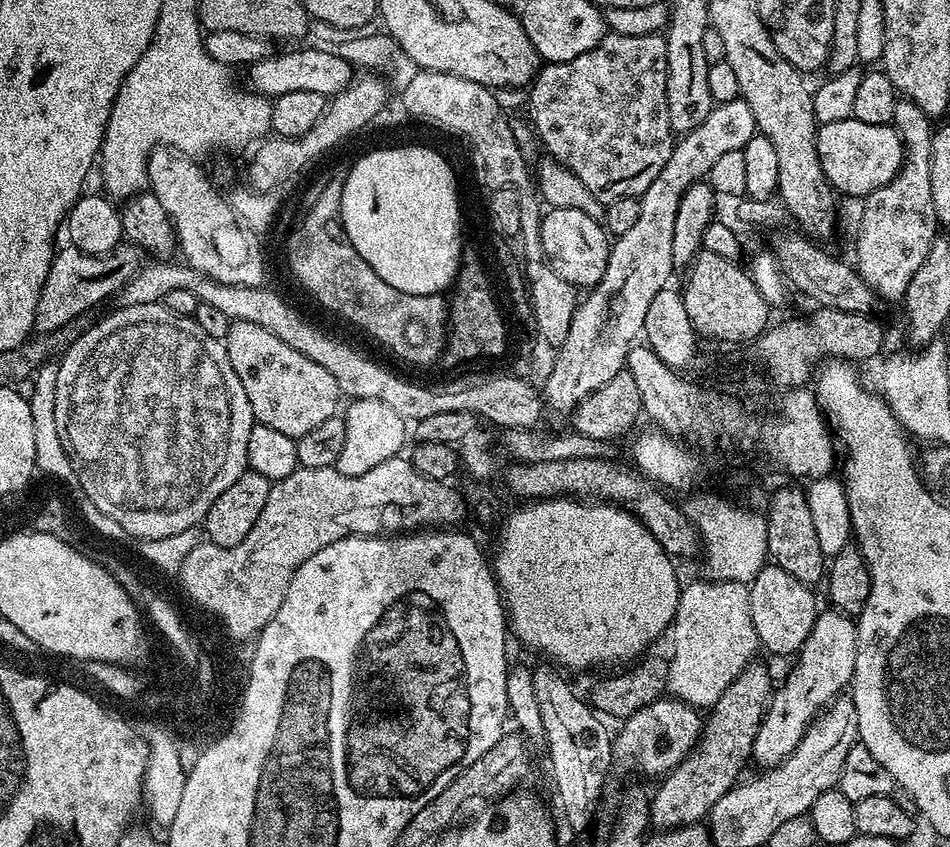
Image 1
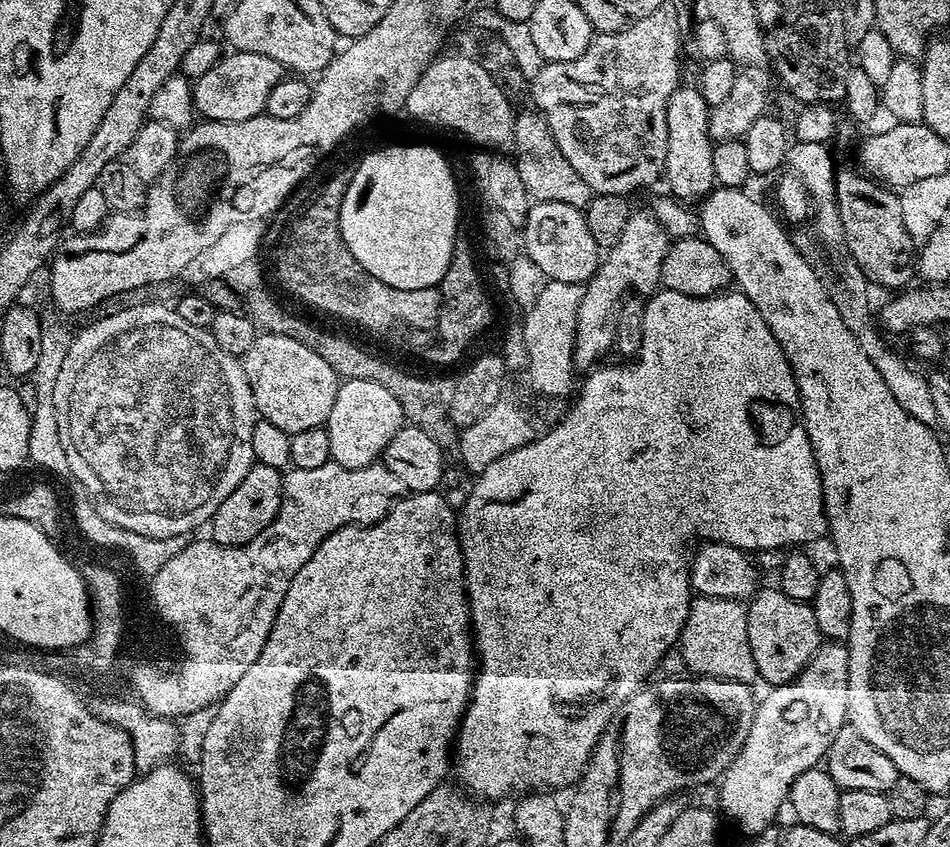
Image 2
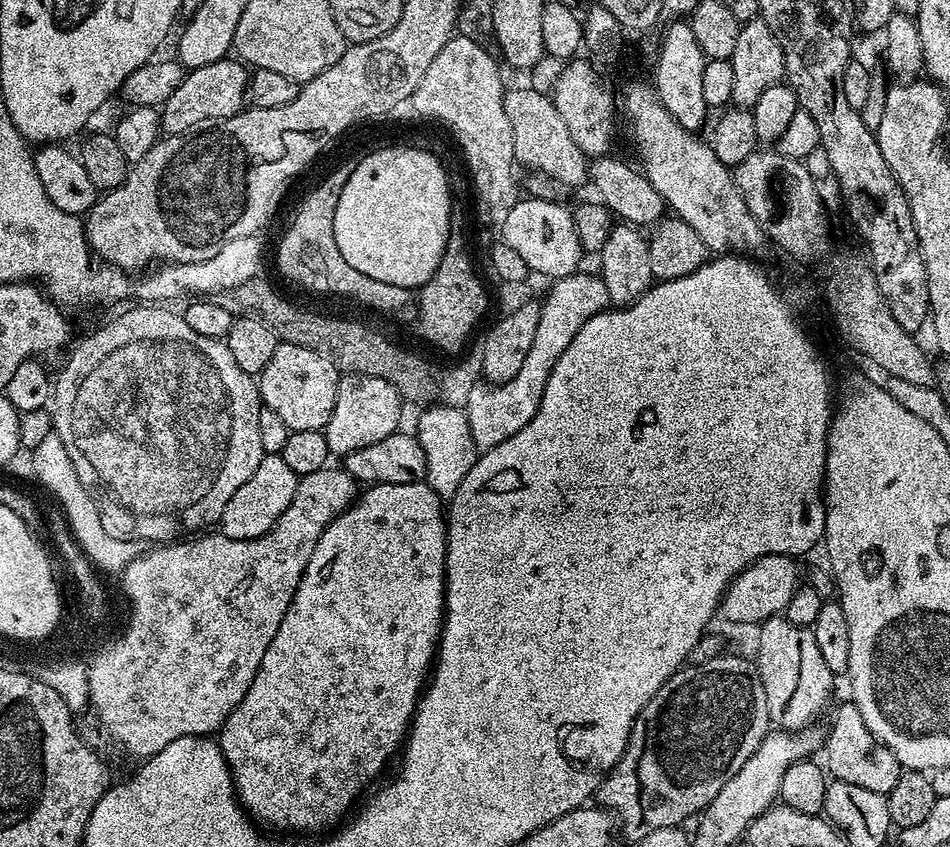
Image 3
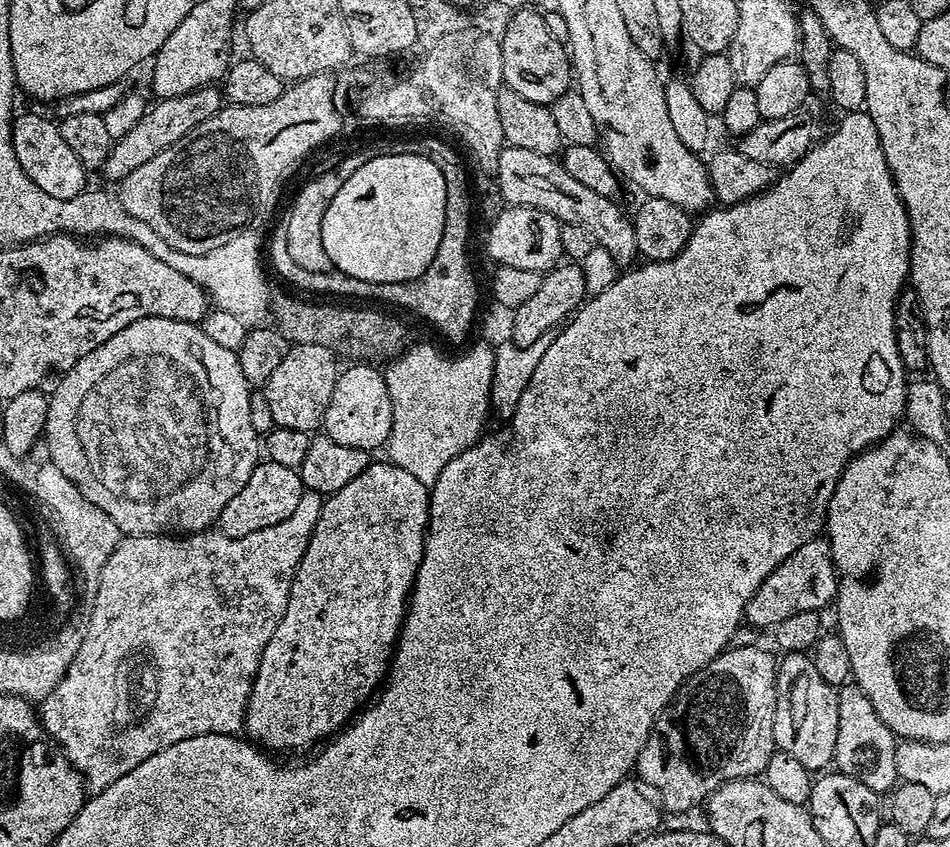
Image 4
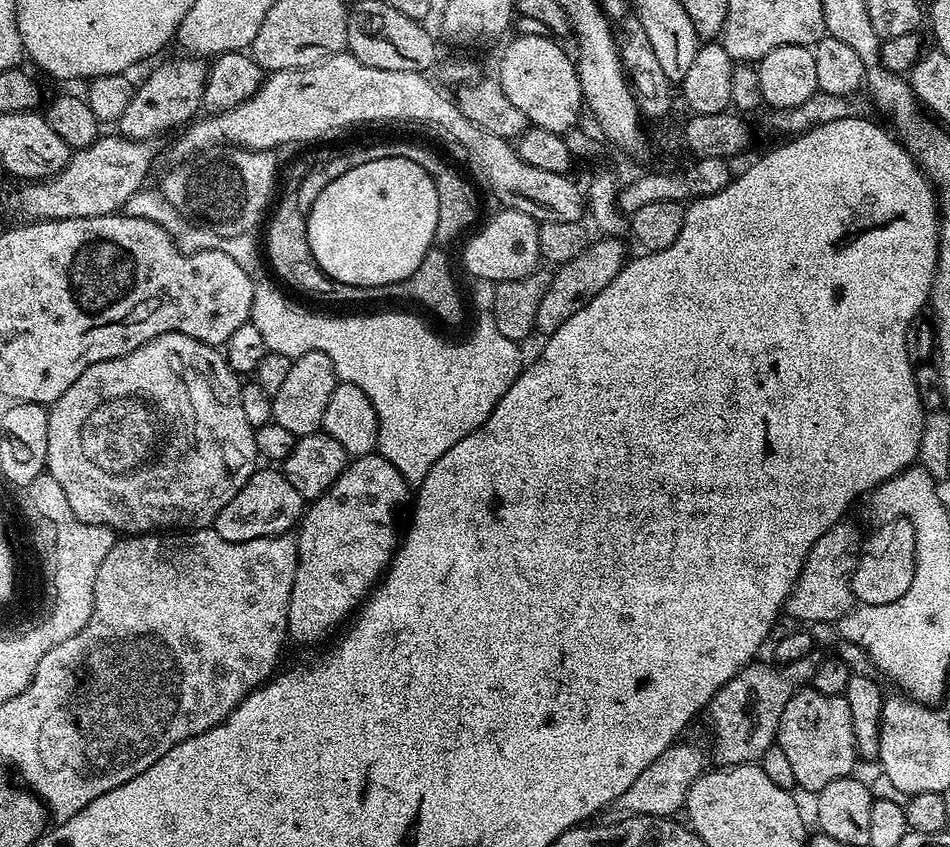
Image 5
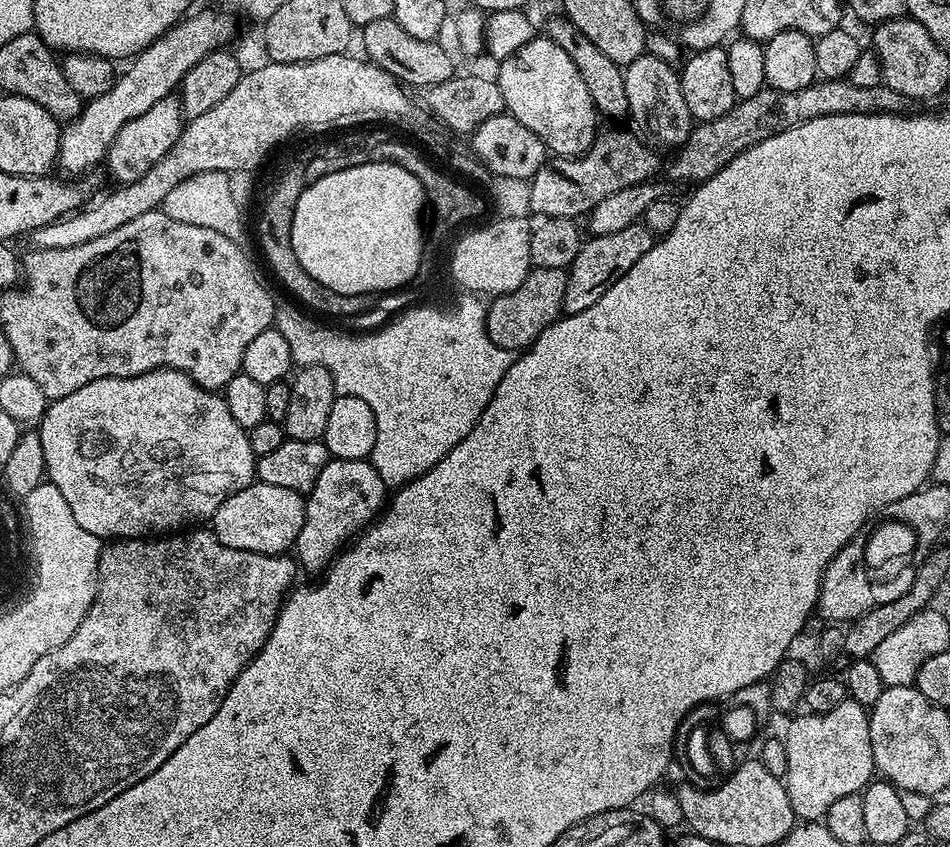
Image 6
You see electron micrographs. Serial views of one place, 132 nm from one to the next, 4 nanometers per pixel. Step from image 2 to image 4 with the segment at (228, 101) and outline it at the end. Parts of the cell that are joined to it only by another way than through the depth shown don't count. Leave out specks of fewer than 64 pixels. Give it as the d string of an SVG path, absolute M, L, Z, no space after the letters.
M209 86L194 90L190 94L182 94L178 98L157 99L155 103L149 107L142 122L138 122L138 126L134 126L134 130L130 130L130 134L126 134L122 139L113 143L102 169L103 175L108 175L113 182L124 180L132 170L138 170L138 166L142 166L142 162L150 162L150 158L154 158L154 154L162 154L162 150L174 146L174 142L178 142L183 136L190 134L190 130L194 130L194 126L215 116L222 107L222 92L219 87Z

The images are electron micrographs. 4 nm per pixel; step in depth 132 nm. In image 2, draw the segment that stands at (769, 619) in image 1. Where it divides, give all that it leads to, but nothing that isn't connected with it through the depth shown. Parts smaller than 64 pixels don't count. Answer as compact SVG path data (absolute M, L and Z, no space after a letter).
M772 586L761 587L756 595L747 601L746 607L746 629L759 679L764 679L768 686L789 684L812 661L812 655L819 650L822 643L818 618L814 618L811 603L790 598L781 588Z

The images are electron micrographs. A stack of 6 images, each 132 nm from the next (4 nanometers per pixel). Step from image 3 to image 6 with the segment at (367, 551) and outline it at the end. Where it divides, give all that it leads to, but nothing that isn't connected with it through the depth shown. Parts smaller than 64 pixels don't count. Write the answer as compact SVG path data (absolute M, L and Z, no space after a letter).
M329 459L306 496L304 525L294 545L294 552L300 555L299 563L304 563L308 568L323 569L337 555L341 545L357 530L363 529L385 507L384 491L384 479L367 459Z

